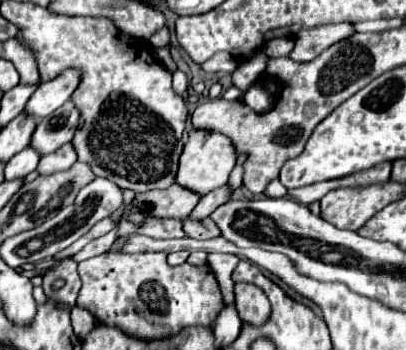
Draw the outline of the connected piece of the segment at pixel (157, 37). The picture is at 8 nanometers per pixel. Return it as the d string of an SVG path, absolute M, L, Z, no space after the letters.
M164 25L160 31L156 31L150 37L150 43L152 43L152 47L164 47L164 45L168 45L170 43L170 31L168 31L168 27Z

